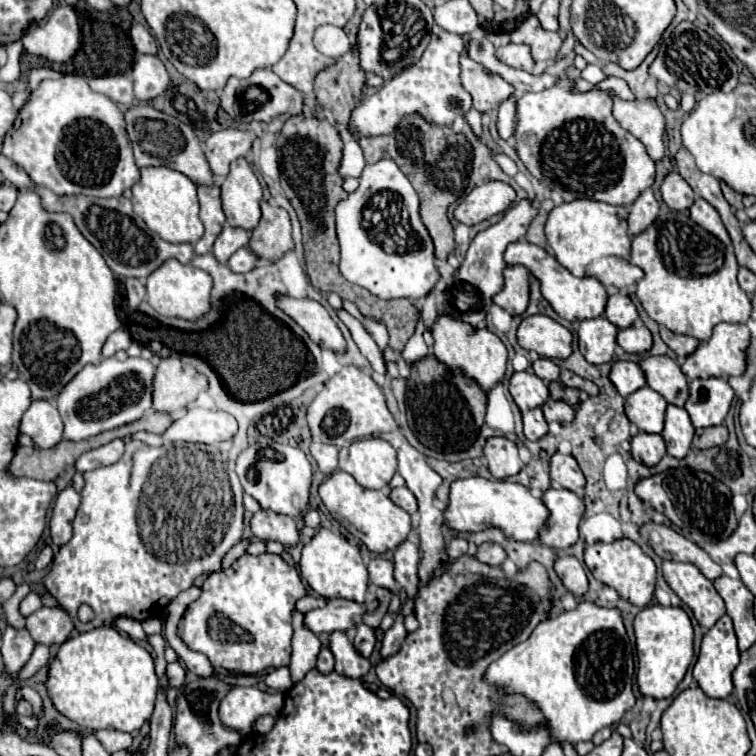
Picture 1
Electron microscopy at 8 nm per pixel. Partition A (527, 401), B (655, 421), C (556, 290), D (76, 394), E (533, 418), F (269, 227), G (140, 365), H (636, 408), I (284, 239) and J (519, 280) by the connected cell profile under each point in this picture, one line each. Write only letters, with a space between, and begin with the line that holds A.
A
B H
C
D G
E
F I
J

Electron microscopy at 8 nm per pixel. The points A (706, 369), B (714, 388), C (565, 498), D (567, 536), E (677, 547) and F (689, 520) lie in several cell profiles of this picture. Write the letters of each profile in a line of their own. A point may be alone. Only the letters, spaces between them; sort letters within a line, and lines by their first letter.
A
B
C D
E
F

